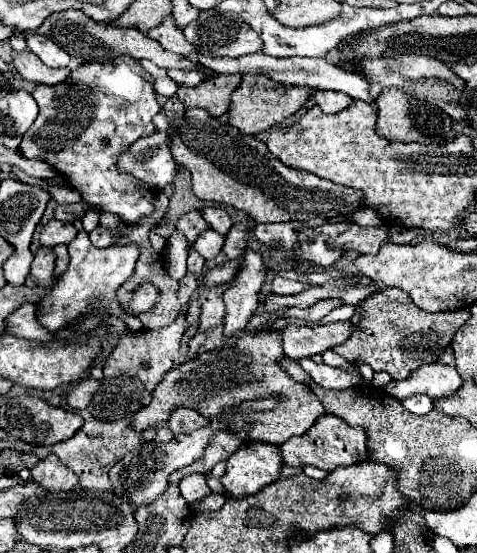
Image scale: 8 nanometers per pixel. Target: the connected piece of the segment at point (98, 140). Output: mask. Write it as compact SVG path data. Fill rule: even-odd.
M117 57L115 63L83 63L71 71L67 81L57 85L37 85L33 97L39 105L39 115L29 131L23 135L19 151L27 159L41 159L49 163L59 175L67 179L67 183L77 189L89 205L97 211L109 211L121 217L125 223L137 223L141 217L147 217L155 209L155 199L159 189L131 177L129 173L121 173L117 169L119 153L131 147L137 139L155 133L153 117L161 111L155 89L153 77L141 67L141 63L133 57Z

